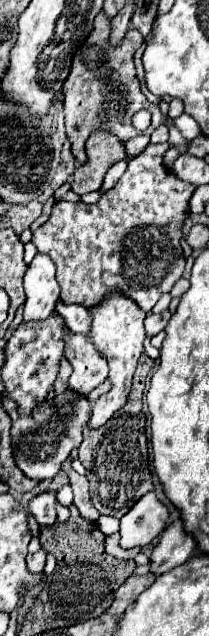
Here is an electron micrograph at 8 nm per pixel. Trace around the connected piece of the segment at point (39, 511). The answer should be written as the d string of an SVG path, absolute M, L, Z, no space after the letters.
M41 492L31 498L29 502L29 512L35 516L35 520L41 526L51 526L57 522L55 514L55 492Z

